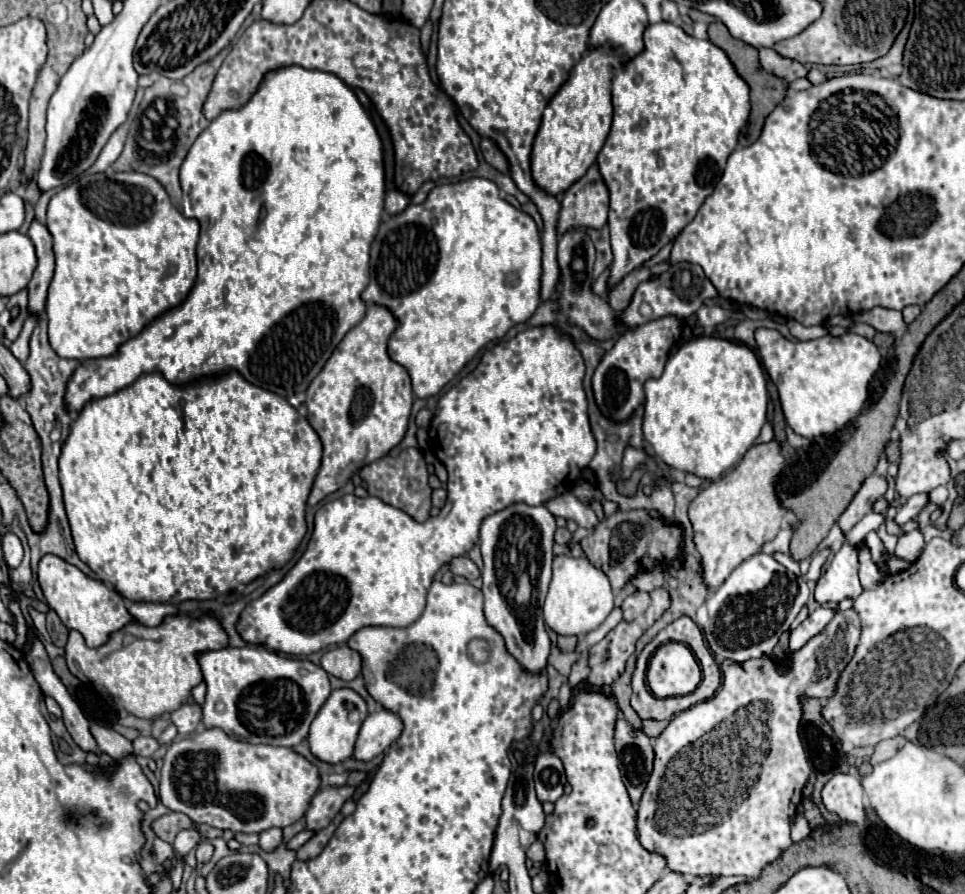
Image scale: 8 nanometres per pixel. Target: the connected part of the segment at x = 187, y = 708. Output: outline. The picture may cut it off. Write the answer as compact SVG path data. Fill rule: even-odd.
M184 703L180 709L172 713L172 721L180 733L194 733L202 719L202 707L198 703Z

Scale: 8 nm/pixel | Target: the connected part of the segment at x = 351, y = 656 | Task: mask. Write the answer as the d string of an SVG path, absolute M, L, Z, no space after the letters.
M340 645L326 651L320 659L320 665L322 669L326 669L328 675L334 675L342 681L352 681L360 675L360 655L348 645Z

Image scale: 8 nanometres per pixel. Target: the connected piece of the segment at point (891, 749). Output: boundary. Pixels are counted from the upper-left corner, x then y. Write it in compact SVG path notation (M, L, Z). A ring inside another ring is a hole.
M900 735L900 737L894 737L894 739L886 739L886 741L880 741L876 747L874 747L874 755L870 757L870 763L876 765L876 763L882 763L886 759L890 759L894 753L898 753L898 749L902 749L902 745L906 743L906 739Z

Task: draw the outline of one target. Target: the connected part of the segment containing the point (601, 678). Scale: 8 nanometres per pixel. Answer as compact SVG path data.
M620 621L600 643L590 649L590 677L588 685L610 685L624 671L626 659L634 653L634 645L644 629L638 623Z

